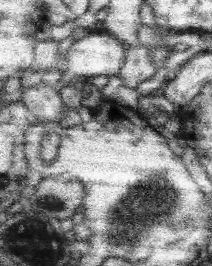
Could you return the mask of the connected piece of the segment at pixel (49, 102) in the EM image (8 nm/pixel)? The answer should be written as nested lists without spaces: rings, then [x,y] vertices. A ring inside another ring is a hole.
[[[45,83],[25,89],[21,101],[41,119],[41,123],[59,123],[65,117],[65,101],[59,87]]]

